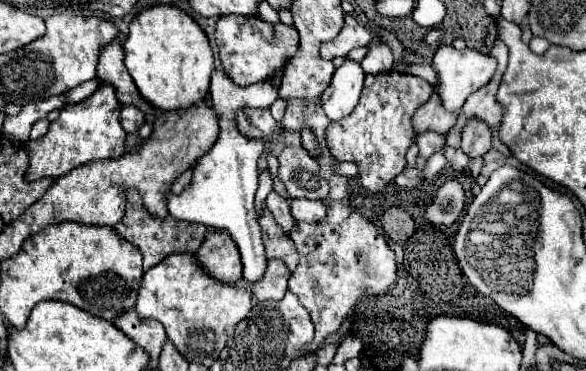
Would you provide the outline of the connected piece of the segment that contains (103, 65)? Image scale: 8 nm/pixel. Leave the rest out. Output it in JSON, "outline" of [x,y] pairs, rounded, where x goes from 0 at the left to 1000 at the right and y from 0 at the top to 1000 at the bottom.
{"outline":[[[195,102],[188,119],[174,129],[164,199],[174,216],[174,226],[188,226],[198,237],[198,264],[205,280],[222,280],[222,253],[232,248],[232,232],[212,178],[208,146],[208,119],[201,102]]]}

